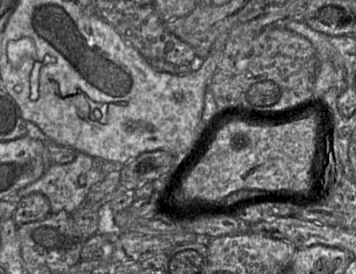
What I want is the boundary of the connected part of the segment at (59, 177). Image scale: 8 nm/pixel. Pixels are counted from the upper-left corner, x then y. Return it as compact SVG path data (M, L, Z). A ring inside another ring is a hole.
M77 152L75 159L69 163L52 162L37 181L17 191L18 196L24 198L32 193L41 193L48 198L51 213L65 211L72 214L84 204L89 189L104 179L103 174L93 166L93 160L93 157Z

